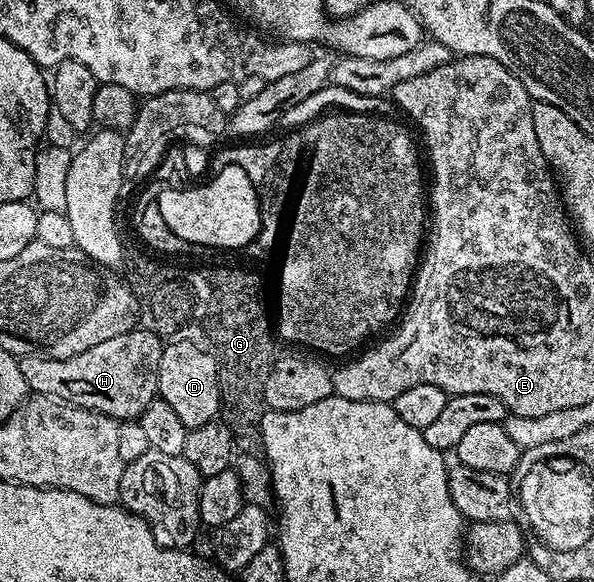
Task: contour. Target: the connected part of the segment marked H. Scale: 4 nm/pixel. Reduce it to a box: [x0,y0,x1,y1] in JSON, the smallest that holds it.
[19,328,165,420]

